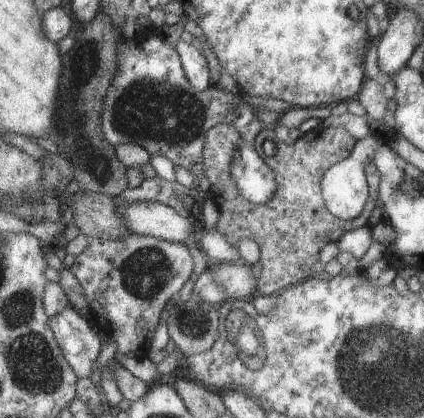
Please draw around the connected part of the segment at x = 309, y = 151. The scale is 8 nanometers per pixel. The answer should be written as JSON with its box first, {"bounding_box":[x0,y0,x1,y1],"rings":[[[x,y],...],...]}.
{"bounding_box":[202,124,380,297],"rings":[[[217,124],[206,131],[202,164],[209,182],[207,195],[218,209],[214,227],[235,249],[241,238],[252,239],[258,245],[261,271],[256,280],[255,293],[265,294],[267,297],[269,294],[277,295],[286,287],[307,279],[312,266],[318,260],[319,250],[326,243],[336,243],[345,232],[368,225],[367,218],[373,209],[373,197],[378,201],[380,177],[375,166],[367,164],[364,167],[369,197],[365,200],[363,213],[357,214],[353,219],[342,220],[327,211],[320,181],[328,167],[350,154],[356,142],[351,135],[341,128],[324,128],[319,125],[314,130],[302,133],[293,144],[287,144],[287,147],[283,143],[277,143],[276,153],[271,156],[265,156],[261,148],[266,139],[273,141],[270,126],[259,130],[253,138],[254,150],[272,171],[276,183],[273,197],[265,204],[253,204],[242,198],[229,177],[230,159],[239,141],[238,131],[233,126]]]}

